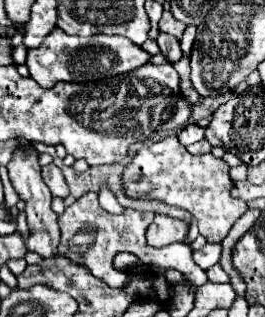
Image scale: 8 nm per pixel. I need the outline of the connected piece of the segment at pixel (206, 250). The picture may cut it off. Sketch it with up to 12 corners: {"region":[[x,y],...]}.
{"region":[[207,243],[193,251],[201,269],[209,269],[221,257],[219,243]]}

